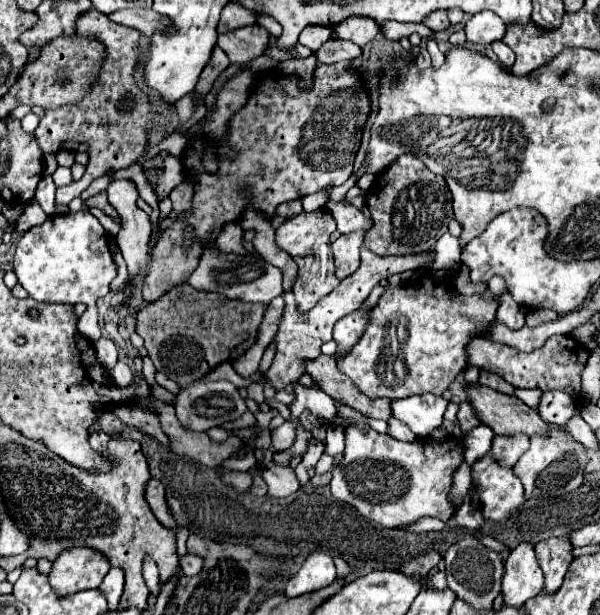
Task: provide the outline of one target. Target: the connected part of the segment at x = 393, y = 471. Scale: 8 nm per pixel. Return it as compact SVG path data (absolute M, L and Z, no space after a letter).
M345 430L345 456L331 472L331 494L357 508L363 518L375 520L381 526L395 528L411 524L423 516L435 516L443 522L451 518L447 488L455 466L463 462L463 446L459 438L449 438L443 444L401 442L389 434L375 430Z

